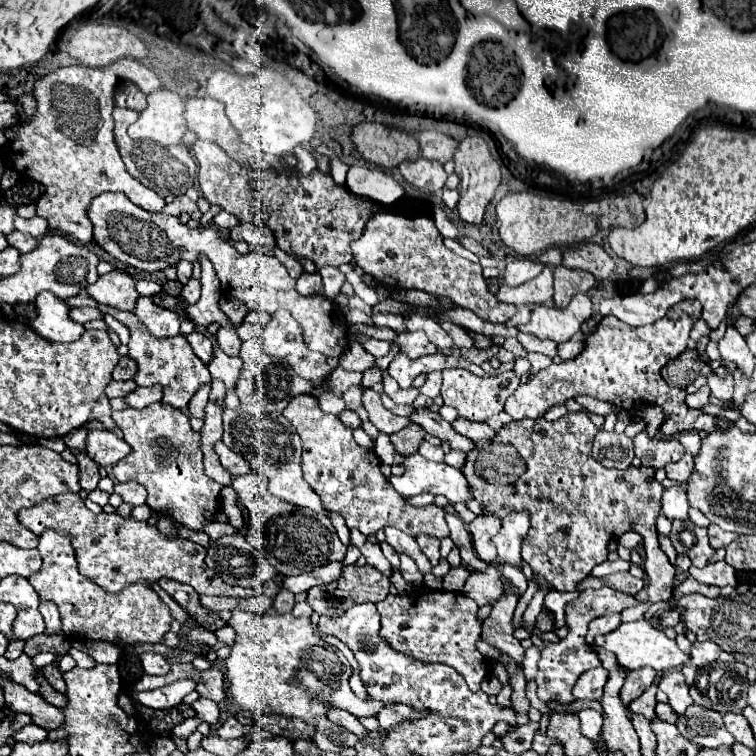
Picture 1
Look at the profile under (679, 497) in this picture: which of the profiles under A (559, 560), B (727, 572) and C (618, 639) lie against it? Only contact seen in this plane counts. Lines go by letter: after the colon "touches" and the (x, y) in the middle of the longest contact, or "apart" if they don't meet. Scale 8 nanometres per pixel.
A: touches (660, 500)
B: apart
C: apart

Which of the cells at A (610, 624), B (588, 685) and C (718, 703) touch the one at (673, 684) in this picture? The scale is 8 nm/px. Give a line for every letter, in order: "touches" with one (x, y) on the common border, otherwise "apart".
A: apart
B: apart
C: touches (687, 685)

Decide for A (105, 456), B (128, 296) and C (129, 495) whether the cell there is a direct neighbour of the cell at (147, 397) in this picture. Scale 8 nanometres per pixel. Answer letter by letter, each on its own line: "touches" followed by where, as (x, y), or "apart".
A: apart
B: apart
C: apart

